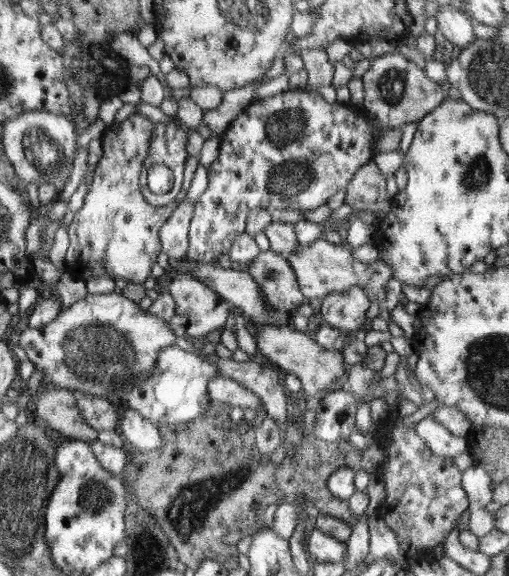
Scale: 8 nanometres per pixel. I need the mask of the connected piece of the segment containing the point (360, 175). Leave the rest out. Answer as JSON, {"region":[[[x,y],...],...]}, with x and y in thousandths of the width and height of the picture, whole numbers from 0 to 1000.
{"region":[[[729,278],[705,290],[686,314],[676,354],[686,356],[694,370],[731,365],[756,385],[772,356],[772,351],[760,344],[756,325],[758,309],[741,283]]]}

